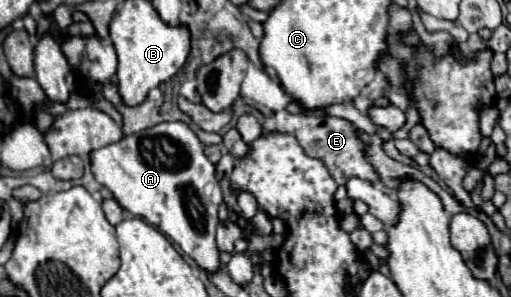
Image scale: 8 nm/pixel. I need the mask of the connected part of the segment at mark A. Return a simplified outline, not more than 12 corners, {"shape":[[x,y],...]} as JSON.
{"shape":[[188,124],[92,152],[124,210],[220,270],[222,190]]}

